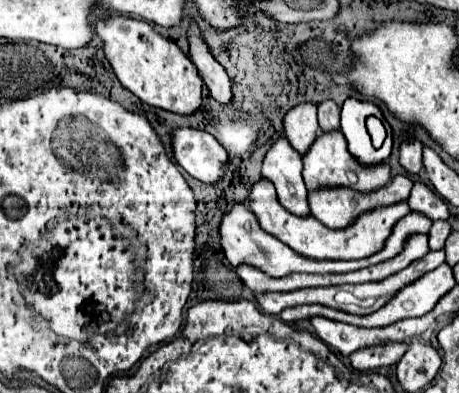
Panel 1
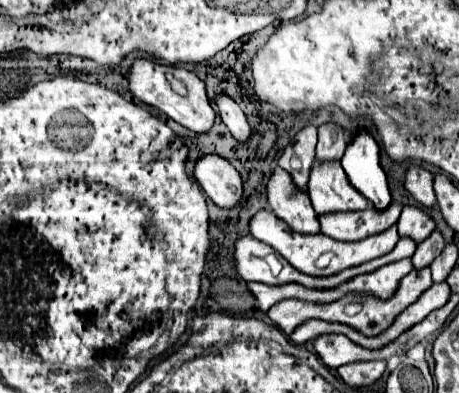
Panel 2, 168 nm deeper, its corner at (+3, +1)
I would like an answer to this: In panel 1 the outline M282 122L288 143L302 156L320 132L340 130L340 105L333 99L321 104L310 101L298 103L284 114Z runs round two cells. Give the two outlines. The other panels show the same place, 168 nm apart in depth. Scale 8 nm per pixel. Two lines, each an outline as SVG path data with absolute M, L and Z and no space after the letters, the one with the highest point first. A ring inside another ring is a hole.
M327 99L318 104L318 123L320 132L340 130L340 105L333 99Z
M310 101L295 104L284 114L282 122L288 143L302 156L320 135L318 104Z

